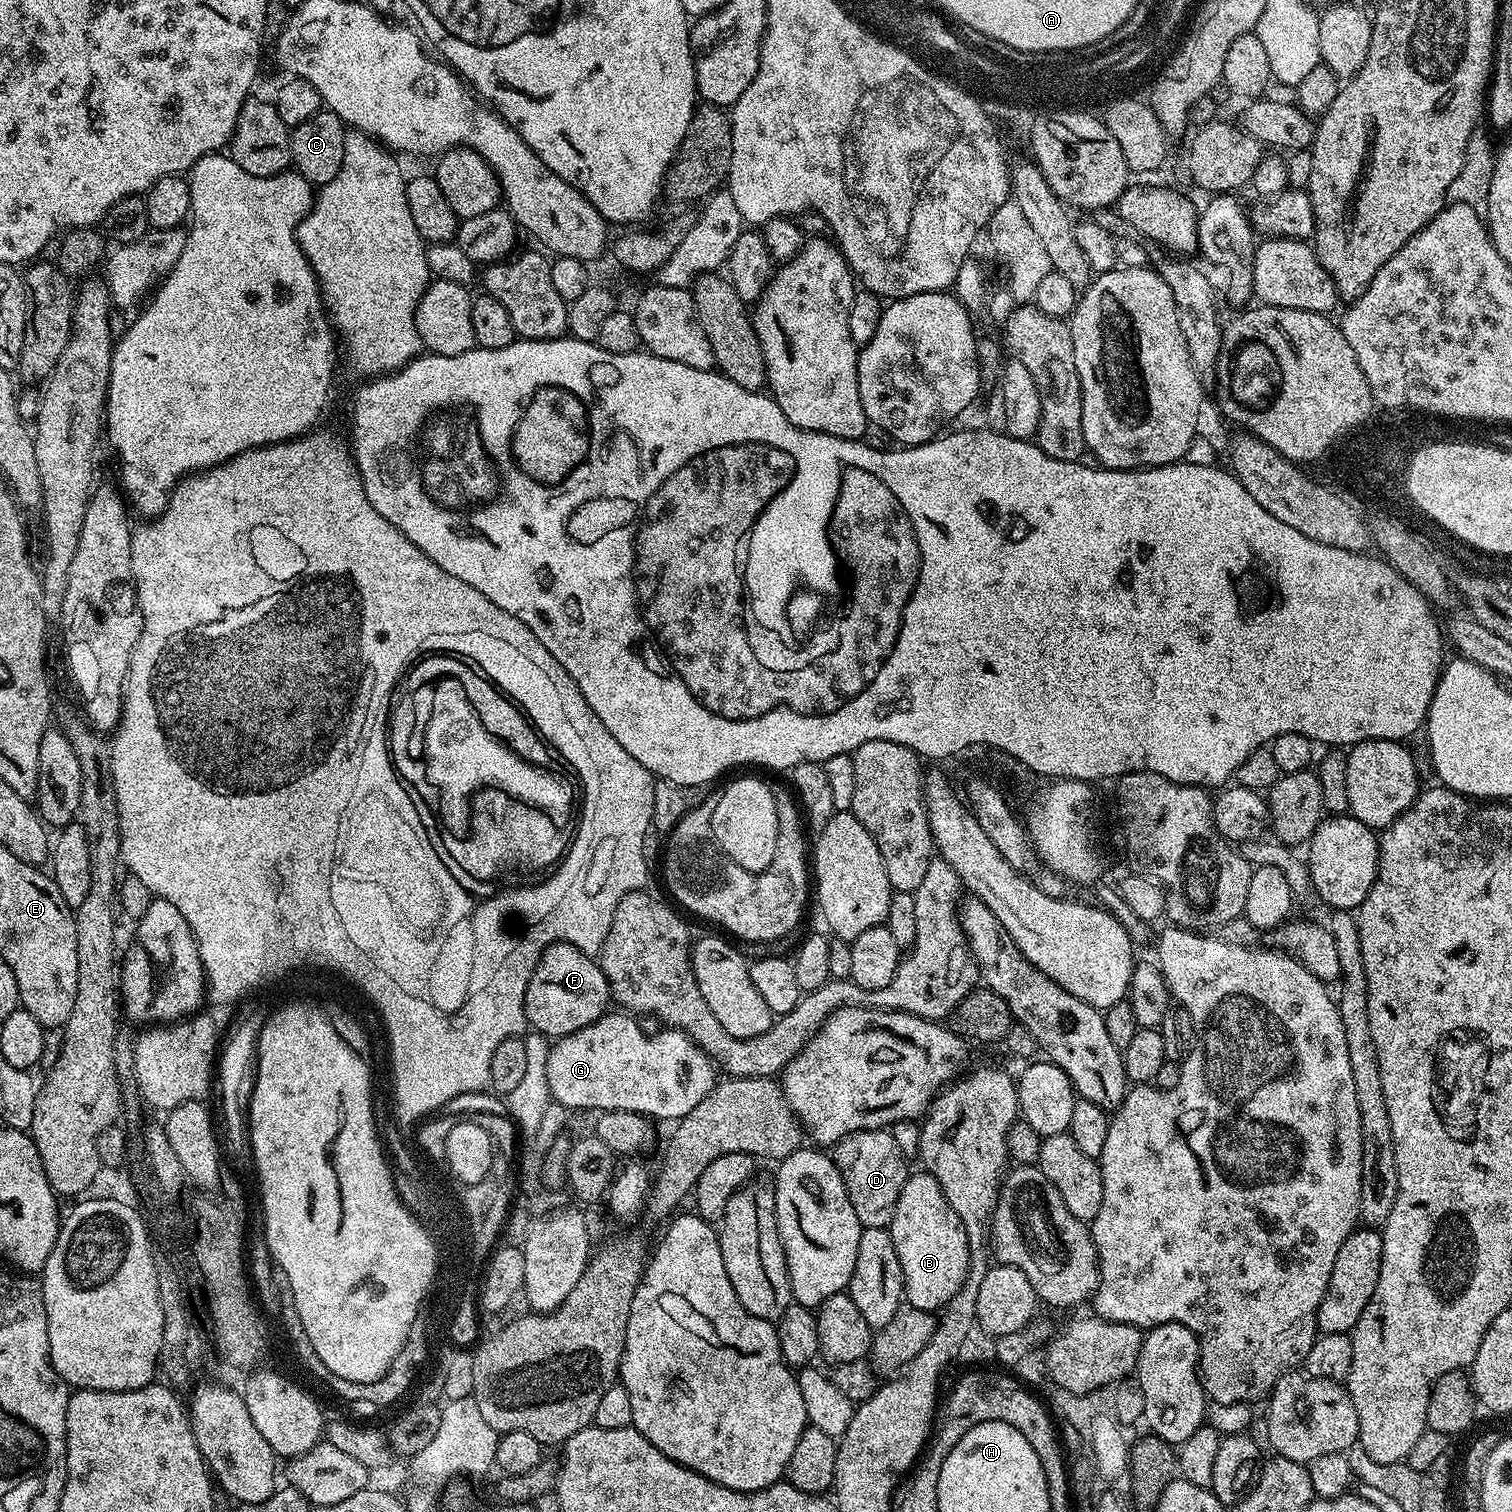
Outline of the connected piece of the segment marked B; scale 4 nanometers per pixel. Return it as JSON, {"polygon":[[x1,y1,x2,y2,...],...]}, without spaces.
{"polygon":[[917,1170,909,1175,902,1194,898,1194,890,1231,898,1262,902,1262,905,1301,923,1312,943,1309,958,1294,968,1273,968,1243,958,1214,931,1174]]}

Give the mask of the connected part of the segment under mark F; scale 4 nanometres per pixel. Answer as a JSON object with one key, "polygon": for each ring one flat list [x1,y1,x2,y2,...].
{"polygon":[[552,944,544,953,530,978,530,986,526,988,524,1012,528,1015,528,1023,535,1031,549,1038,569,1036,605,1015,610,1008,608,979,599,963,587,956,573,944]]}

